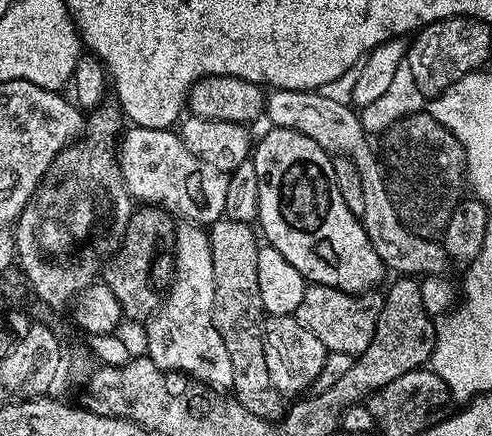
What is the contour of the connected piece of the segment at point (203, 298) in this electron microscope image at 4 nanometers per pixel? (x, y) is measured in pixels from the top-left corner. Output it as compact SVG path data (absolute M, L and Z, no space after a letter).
M183 224L176 229L175 253L173 255L173 277L169 283L169 289L166 291L163 302L159 305L159 309L156 310L145 323L145 329L147 329L147 350L145 350L145 354L146 357L153 360L153 364L157 364L157 368L161 368L165 372L178 372L188 379L194 380L196 383L223 392L233 384L233 360L229 360L229 352L225 348L225 343L221 341L221 332L217 332L217 328L213 324L213 252L209 248L207 236L208 231L198 224Z

